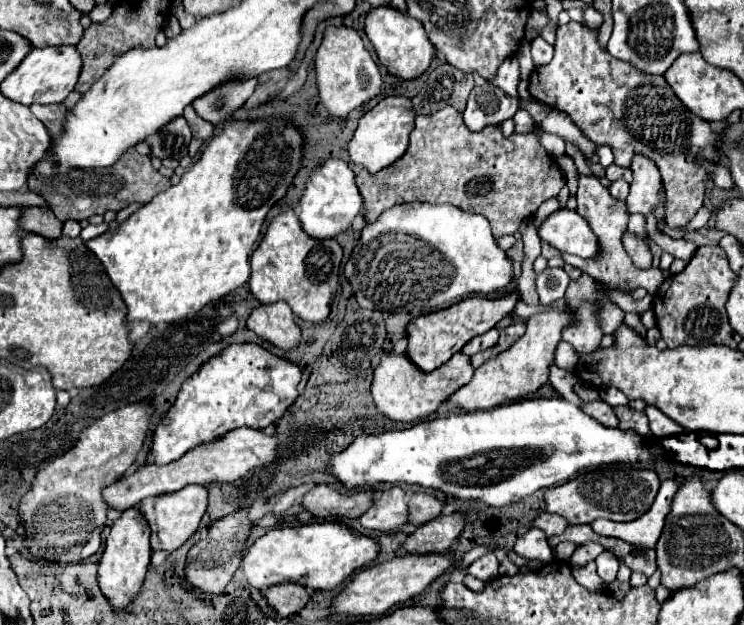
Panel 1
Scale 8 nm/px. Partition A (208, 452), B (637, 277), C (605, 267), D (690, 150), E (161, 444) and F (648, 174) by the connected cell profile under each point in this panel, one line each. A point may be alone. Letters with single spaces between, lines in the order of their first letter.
A
B C
D
E
F

